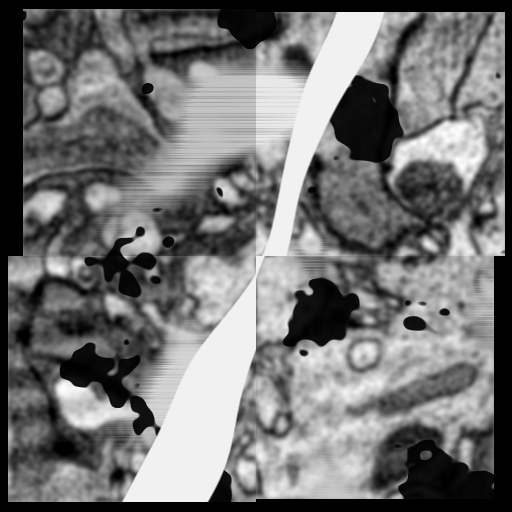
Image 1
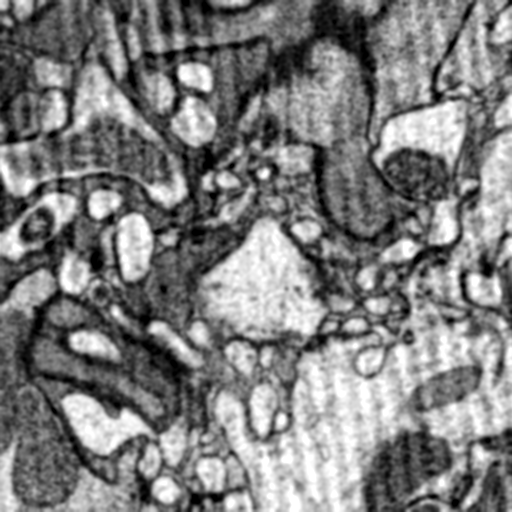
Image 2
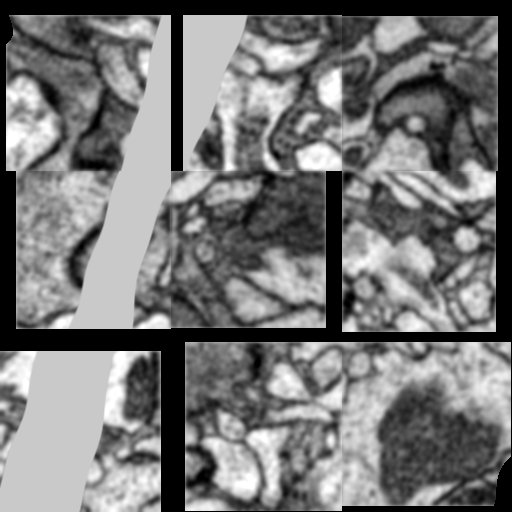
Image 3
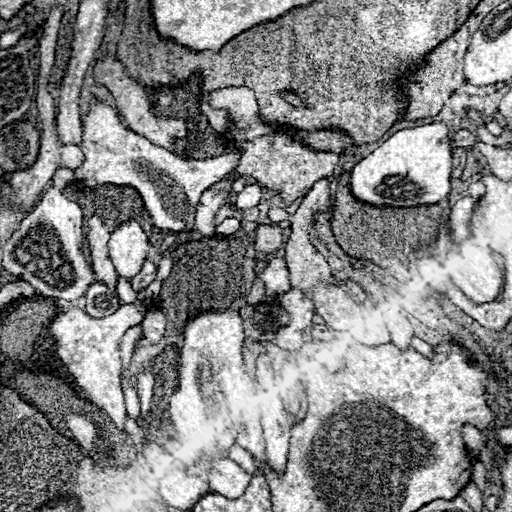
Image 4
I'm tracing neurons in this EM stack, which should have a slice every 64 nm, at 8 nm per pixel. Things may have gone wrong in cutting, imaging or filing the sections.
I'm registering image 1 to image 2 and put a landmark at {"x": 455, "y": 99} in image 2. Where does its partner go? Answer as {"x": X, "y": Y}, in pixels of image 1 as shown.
{"x": 471, "y": 121}

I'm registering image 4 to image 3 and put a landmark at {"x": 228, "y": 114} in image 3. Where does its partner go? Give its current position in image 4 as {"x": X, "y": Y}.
{"x": 123, "y": 131}

